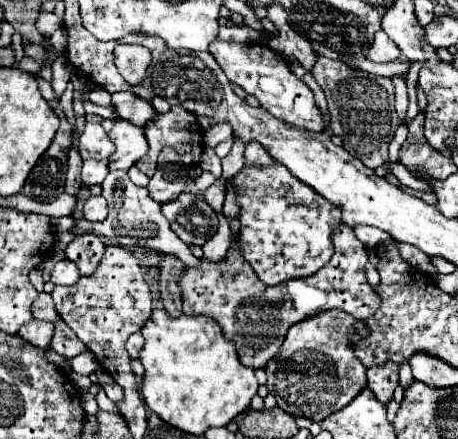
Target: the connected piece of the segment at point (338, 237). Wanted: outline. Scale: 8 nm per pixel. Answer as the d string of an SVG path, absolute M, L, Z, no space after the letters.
M339 224L333 234L333 244L333 258L317 274L301 280L285 280L277 286L265 286L253 272L251 264L243 258L237 234L223 260L211 262L201 258L199 266L183 268L177 282L183 298L183 312L187 316L213 316L221 324L225 336L235 340L241 364L249 368L263 368L267 360L279 352L287 330L299 320L331 308L345 310L353 318L369 318L381 306L381 296L373 292L373 286L365 276L365 264L369 262L367 248L355 236L353 228Z

